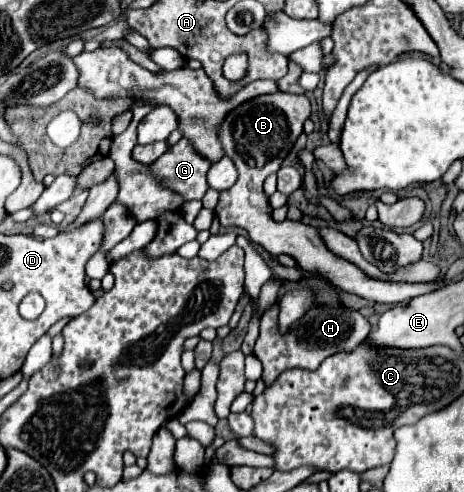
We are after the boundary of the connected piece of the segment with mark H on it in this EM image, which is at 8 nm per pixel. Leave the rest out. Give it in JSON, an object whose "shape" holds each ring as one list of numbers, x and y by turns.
{"shape":[[314,305,306,315,296,321,290,331,282,333,278,331,278,311,268,309,260,319,260,335,254,345,254,355,262,363,262,381,266,387,270,387,278,375,286,369,306,369,316,371,318,365,322,365,324,359,336,353,350,353,358,347,358,343,364,343,364,339,370,333,370,323,366,317,362,317,352,307,332,307,332,305]]}

